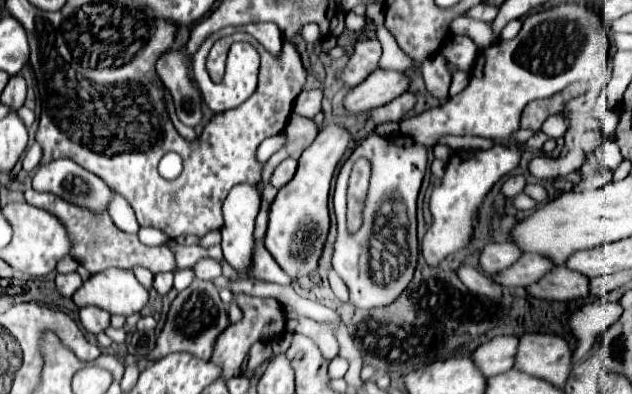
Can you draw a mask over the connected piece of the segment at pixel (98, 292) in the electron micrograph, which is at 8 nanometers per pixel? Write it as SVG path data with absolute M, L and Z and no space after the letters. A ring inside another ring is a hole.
M105 269L91 275L77 295L73 295L77 307L95 305L111 315L133 315L149 303L149 291L137 281L131 269Z

